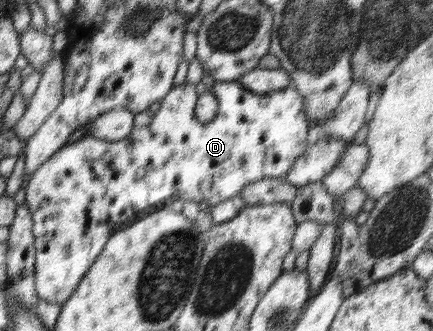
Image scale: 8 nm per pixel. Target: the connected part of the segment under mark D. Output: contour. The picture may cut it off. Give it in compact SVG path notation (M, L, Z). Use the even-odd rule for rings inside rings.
M184 80L182 84L172 87L170 92L162 98L160 108L154 113L154 117L147 126L134 127L134 130L124 140L102 140L90 135L82 137L71 144L64 145L31 174L30 180L28 180L28 184L21 192L20 197L26 202L26 207L30 209L30 215L32 215L33 220L32 234L35 238L35 291L39 298L52 304L64 304L72 296L79 282L90 270L98 255L103 251L104 245L116 230L122 230L128 224L132 224L136 218L146 216L148 212L152 212L152 206L158 206L160 208L160 206L167 206L175 200L181 201L193 198L198 202L202 200L210 202L208 207L212 208L228 200L228 198L236 196L247 184L252 184L263 178L284 178L290 167L294 164L294 161L304 154L308 146L306 137L308 136L309 120L303 111L302 95L297 90L288 86L280 90L256 93L238 84L238 81L216 81L209 91L216 96L219 104L217 115L210 122L198 122L198 119L195 117L195 104L199 95L196 93L195 84Z

